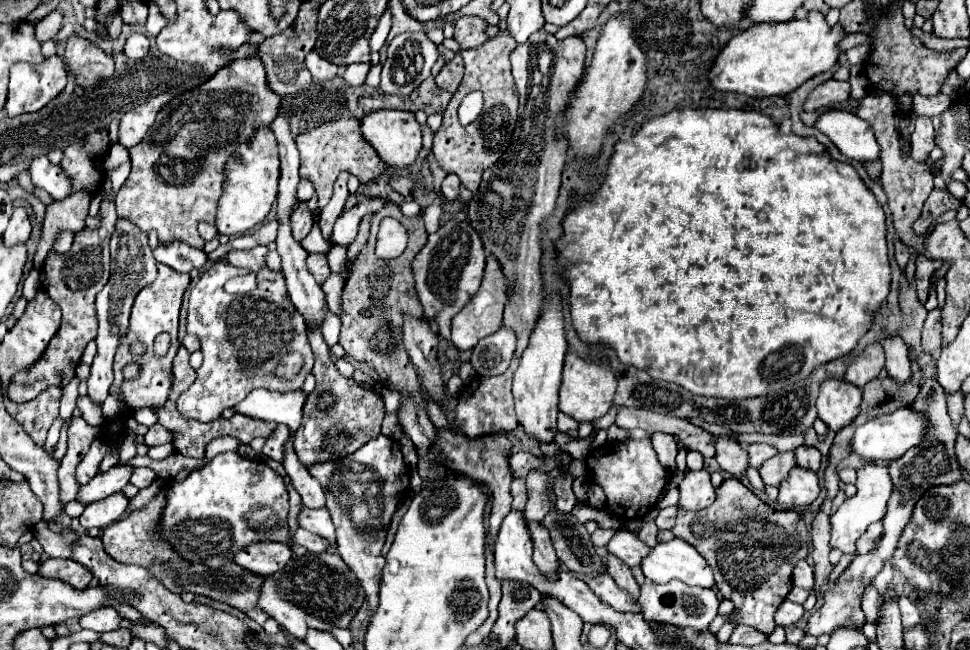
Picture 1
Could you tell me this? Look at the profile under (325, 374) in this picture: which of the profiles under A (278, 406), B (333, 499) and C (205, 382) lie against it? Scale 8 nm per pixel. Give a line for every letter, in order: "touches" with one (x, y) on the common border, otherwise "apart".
A: touches (302, 416)
B: touches (344, 455)
C: touches (311, 349)

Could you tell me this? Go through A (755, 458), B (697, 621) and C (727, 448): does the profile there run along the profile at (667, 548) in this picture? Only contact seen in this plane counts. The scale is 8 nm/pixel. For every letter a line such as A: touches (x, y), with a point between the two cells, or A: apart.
A: apart
B: touches (681, 581)
C: apart

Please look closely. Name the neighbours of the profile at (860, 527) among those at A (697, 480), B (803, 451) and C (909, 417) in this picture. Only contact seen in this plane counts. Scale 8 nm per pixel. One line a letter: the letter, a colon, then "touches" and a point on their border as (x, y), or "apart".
A: apart
B: apart
C: touches (876, 462)

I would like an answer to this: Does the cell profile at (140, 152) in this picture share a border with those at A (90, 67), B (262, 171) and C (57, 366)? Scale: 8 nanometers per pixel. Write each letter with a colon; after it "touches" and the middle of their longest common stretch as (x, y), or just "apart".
A: apart
B: touches (224, 167)
C: touches (121, 186)

